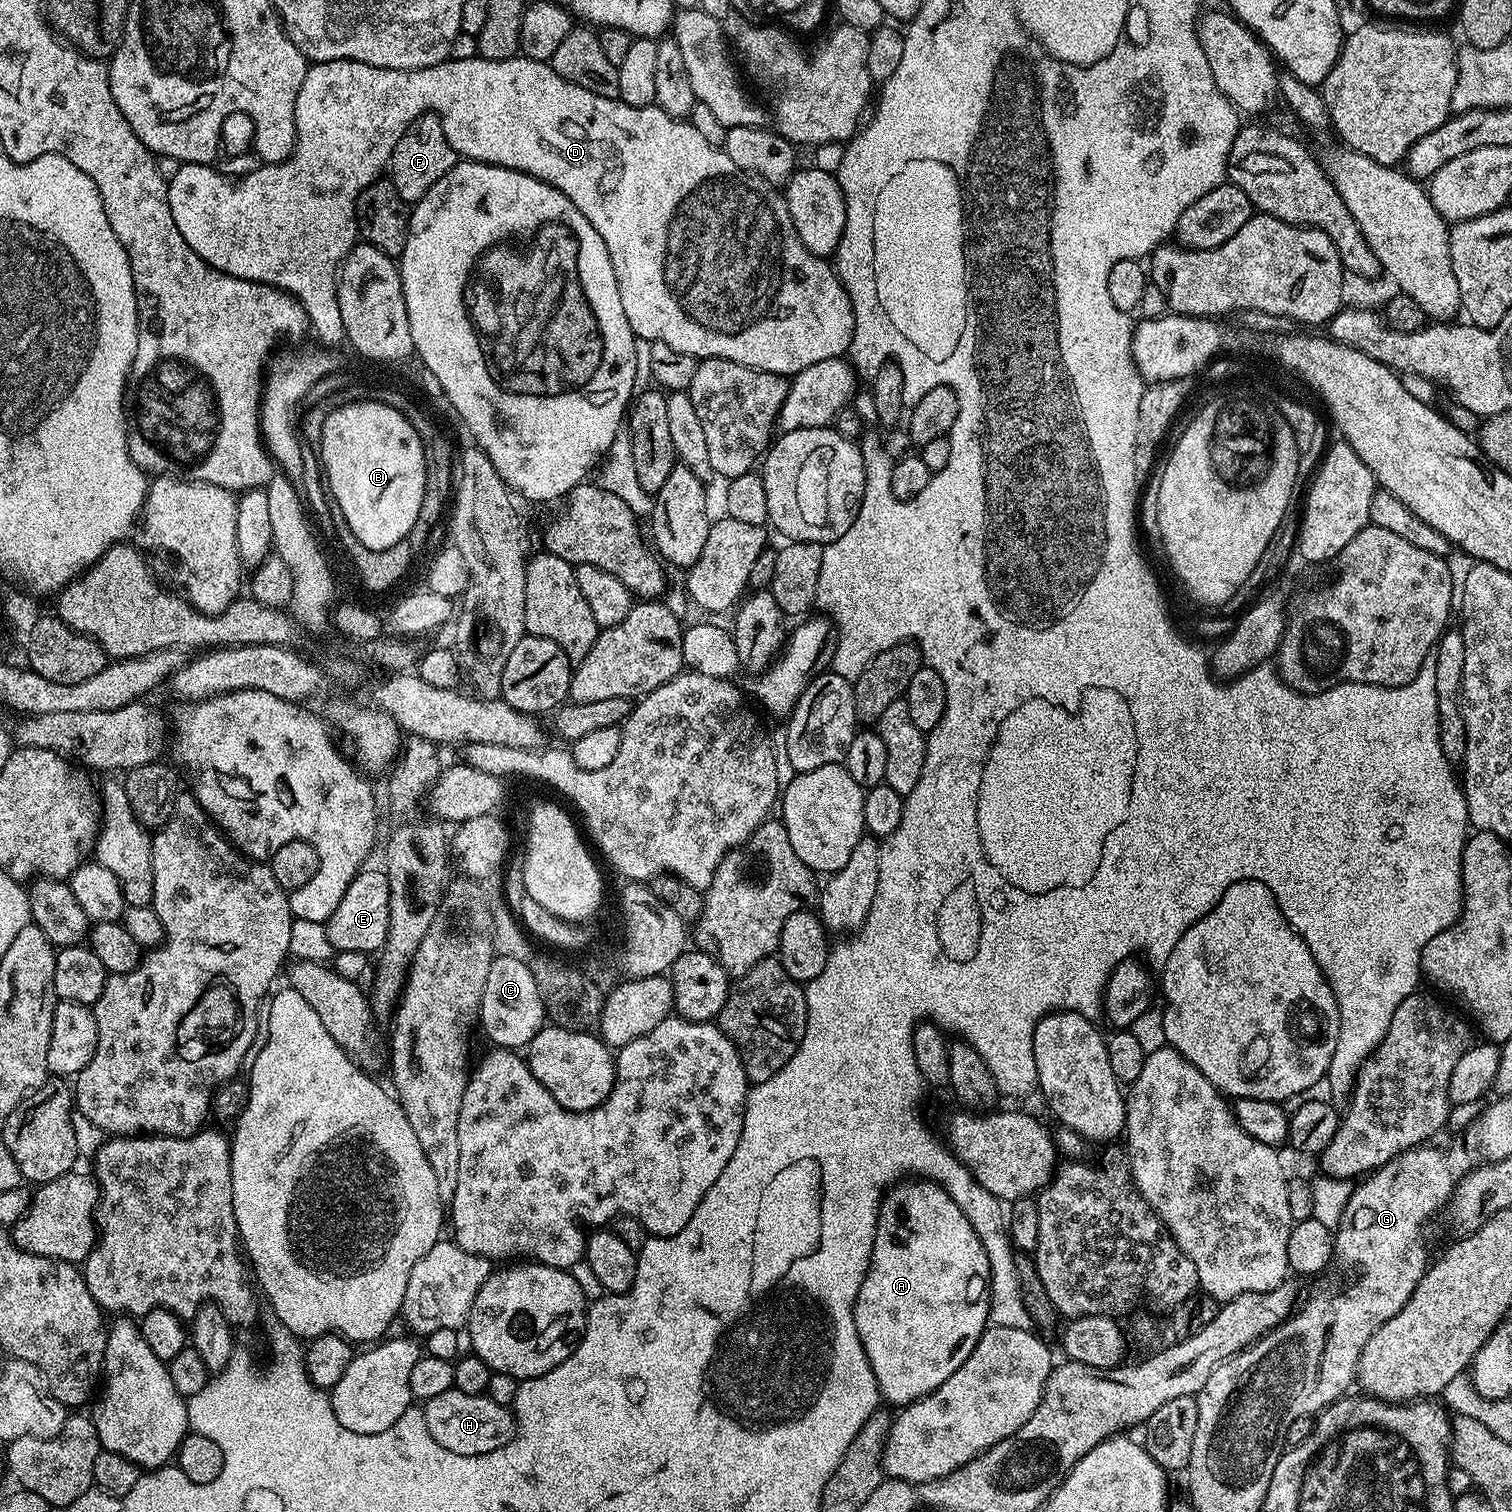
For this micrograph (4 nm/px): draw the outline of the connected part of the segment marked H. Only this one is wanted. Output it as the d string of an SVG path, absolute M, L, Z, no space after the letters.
M453 1386L446 1394L430 1398L424 1405L424 1417L430 1426L430 1434L438 1446L446 1446L454 1454L485 1456L509 1444L516 1434L516 1417L507 1404L499 1404L487 1394L475 1396L462 1394Z

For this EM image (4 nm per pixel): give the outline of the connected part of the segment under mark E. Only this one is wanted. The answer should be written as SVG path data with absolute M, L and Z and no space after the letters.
M360 871L346 886L346 894L330 914L326 925L333 949L336 952L346 950L364 951L369 954L379 953L386 942L386 934L390 926L390 886L387 871Z

